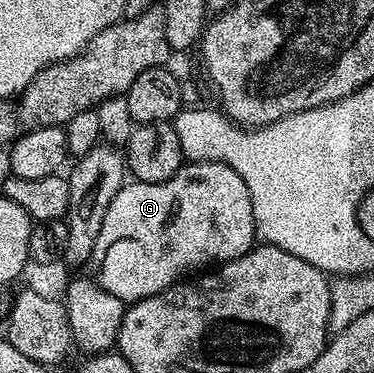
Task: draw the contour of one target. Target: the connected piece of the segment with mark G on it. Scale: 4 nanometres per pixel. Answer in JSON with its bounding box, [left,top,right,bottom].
[90,162,256,304]

